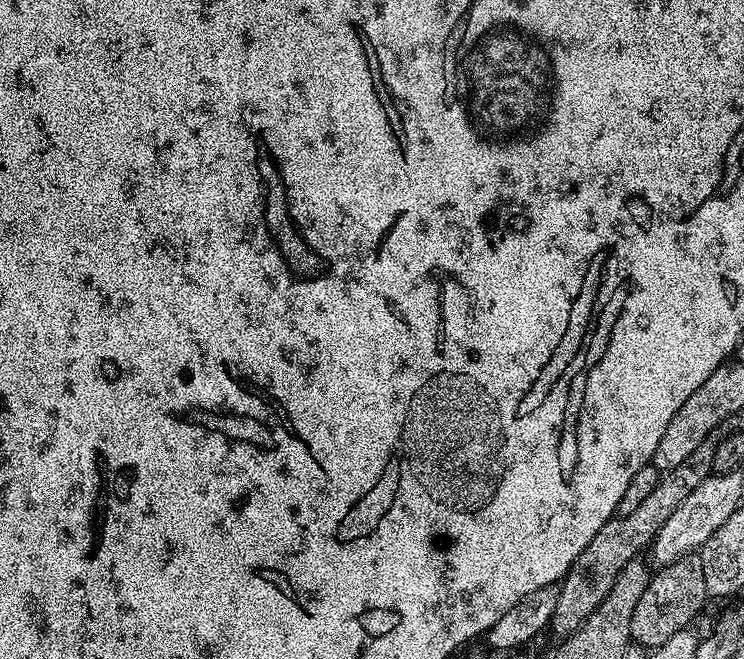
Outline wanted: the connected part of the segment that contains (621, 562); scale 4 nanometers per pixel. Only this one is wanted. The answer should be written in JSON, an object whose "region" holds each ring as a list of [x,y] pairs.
{"region":[[[717,435],[707,436],[690,457],[686,458],[686,462],[661,475],[653,493],[633,513],[613,516],[601,530],[598,530],[598,533],[594,534],[589,546],[582,550],[582,554],[561,581],[550,632],[560,636],[559,638],[567,638],[579,630],[584,624],[584,619],[605,600],[606,594],[610,592],[610,587],[622,569],[630,561],[637,559],[642,554],[640,553],[642,549],[645,551],[651,545],[656,539],[658,530],[662,528],[667,518],[674,514],[674,510],[682,504],[683,499],[713,473],[713,456],[718,442]]]}

